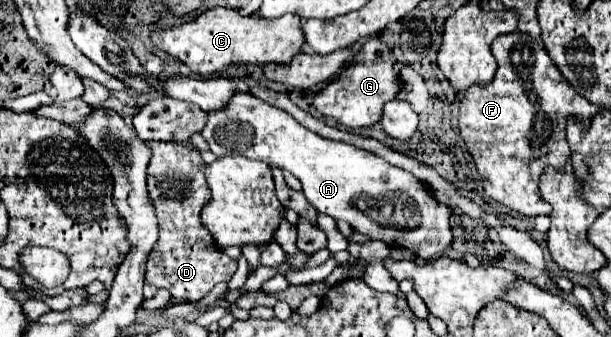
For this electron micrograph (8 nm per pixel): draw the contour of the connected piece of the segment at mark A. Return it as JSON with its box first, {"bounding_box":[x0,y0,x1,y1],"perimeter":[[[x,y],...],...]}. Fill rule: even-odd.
{"bounding_box":[202,92,450,258],"perimeter":[[[238,92],[226,110],[208,114],[202,136],[216,156],[244,156],[288,170],[302,182],[304,196],[318,212],[334,220],[346,220],[366,238],[380,238],[388,246],[408,248],[420,258],[432,258],[450,248],[450,208],[428,194],[428,188],[416,176],[388,164],[368,150],[322,138],[284,110],[252,94]],[[378,200],[380,212],[386,214],[386,210],[390,210],[390,220],[378,220]]]}

